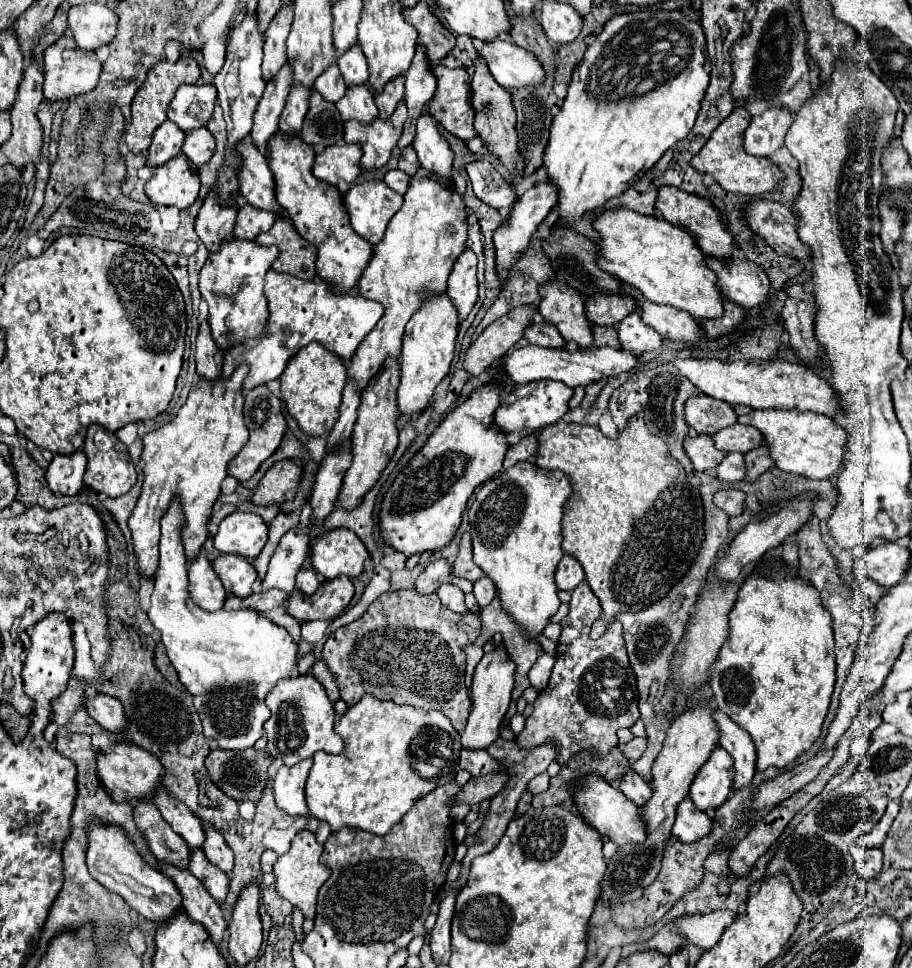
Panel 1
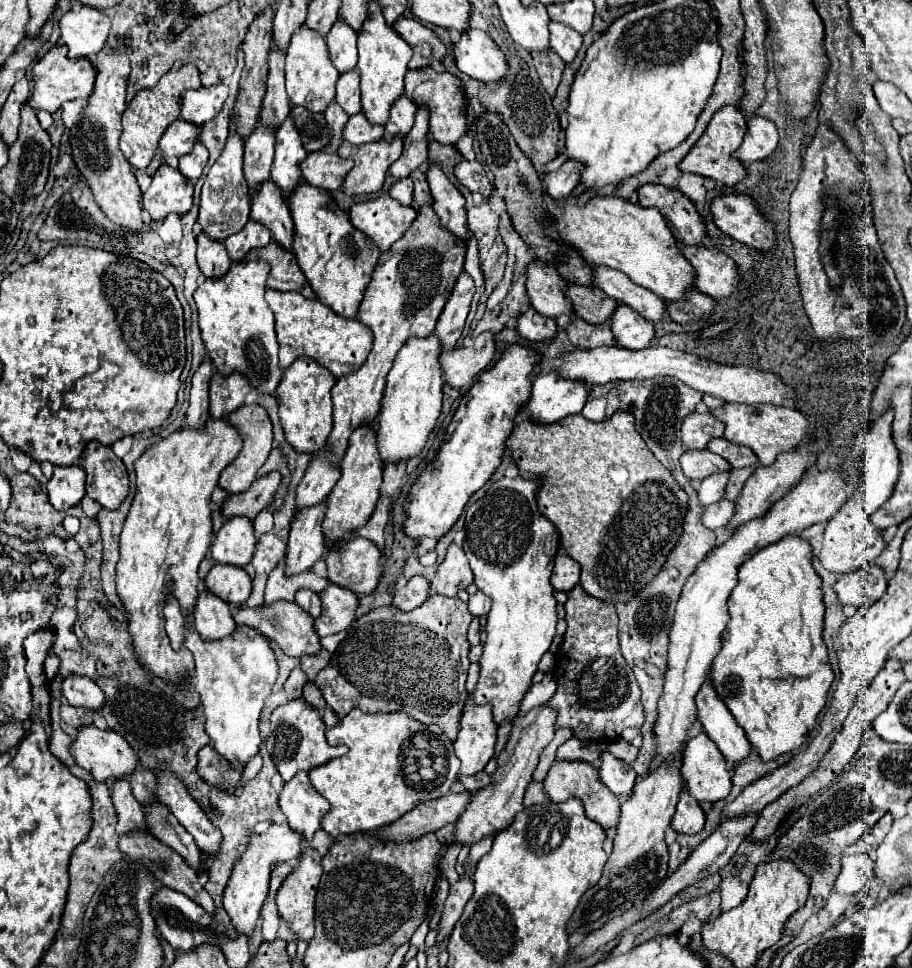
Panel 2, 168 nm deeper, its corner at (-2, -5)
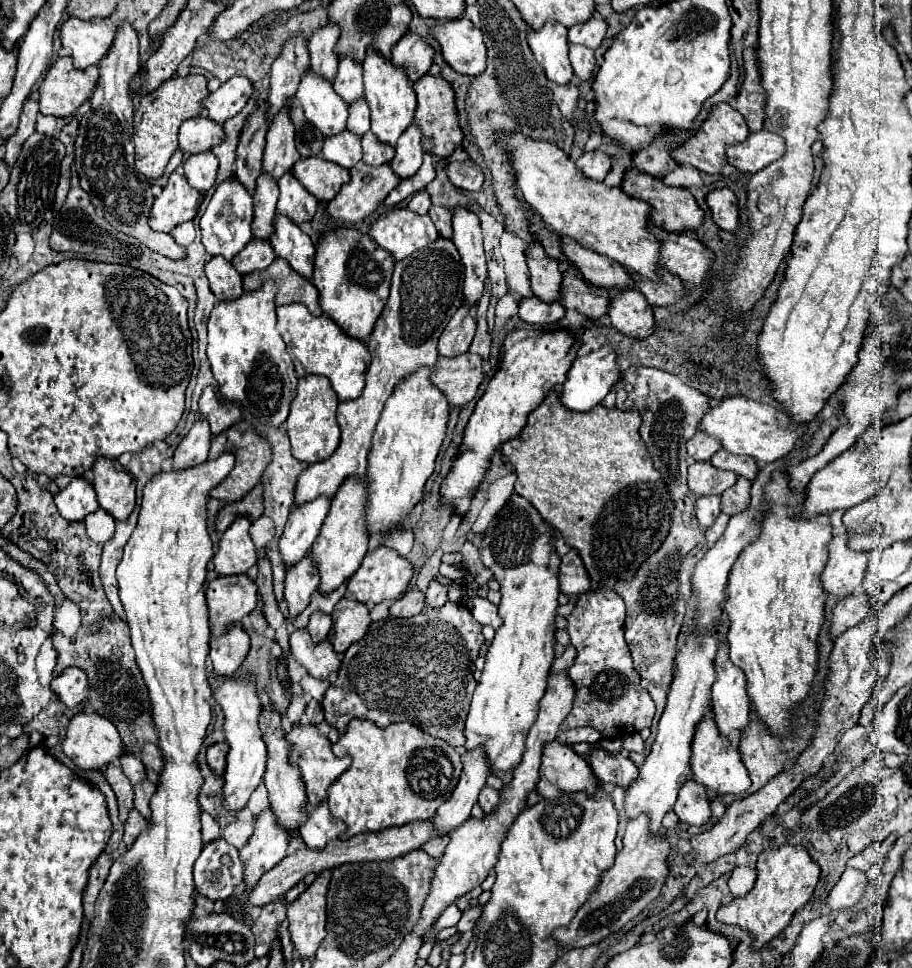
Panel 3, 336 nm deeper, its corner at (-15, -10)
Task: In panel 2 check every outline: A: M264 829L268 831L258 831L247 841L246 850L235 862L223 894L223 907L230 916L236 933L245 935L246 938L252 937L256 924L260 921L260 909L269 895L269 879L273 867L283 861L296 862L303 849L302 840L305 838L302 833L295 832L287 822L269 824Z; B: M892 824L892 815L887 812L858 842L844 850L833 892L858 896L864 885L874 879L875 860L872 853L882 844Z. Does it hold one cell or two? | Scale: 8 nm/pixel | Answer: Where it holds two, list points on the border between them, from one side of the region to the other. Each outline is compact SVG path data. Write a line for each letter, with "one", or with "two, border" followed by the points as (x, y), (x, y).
A: one
B: two, border (871, 853), (857, 853), (843, 854)

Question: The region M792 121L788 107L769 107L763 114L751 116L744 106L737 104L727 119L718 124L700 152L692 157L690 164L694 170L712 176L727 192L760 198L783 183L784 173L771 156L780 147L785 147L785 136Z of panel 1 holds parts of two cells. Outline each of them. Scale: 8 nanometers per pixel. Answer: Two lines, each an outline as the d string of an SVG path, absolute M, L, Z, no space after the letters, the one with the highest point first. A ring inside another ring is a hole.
M736 105L727 119L722 120L708 137L700 152L692 157L690 164L694 170L714 178L723 190L737 195L760 198L765 192L783 183L784 173L772 159L751 156L744 151L743 136L752 118L744 106Z
M769 107L763 114L752 116L743 136L744 151L751 156L771 159L780 147L785 147L785 136L792 121L788 107Z

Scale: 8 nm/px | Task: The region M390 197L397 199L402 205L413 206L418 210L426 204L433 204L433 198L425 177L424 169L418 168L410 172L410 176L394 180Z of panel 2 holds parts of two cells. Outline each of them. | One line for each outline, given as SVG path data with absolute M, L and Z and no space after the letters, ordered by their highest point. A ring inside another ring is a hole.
M418 168L410 172L410 179L414 185L414 203L412 206L418 210L426 204L433 204L433 198L428 186L428 180L425 177L424 169Z
M409 176L394 180L390 191L387 193L402 205L412 206L412 203L414 203L414 185Z

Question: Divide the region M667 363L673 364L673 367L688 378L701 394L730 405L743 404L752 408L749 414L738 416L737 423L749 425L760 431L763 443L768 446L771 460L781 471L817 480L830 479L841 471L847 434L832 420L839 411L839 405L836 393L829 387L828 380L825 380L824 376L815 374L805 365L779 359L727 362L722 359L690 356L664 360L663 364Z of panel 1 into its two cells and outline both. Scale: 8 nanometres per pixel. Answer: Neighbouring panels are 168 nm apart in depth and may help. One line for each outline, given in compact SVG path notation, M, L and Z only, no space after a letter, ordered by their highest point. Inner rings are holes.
M672 358L663 364L673 364L681 375L688 378L701 394L722 400L730 405L743 404L752 409L779 408L815 412L815 414L834 417L839 411L836 393L829 387L822 375L806 368L805 365L784 360L752 360L727 362L715 358Z
M779 408L753 409L749 414L738 416L737 423L760 431L771 460L783 472L821 480L830 479L843 467L847 434L830 416Z

